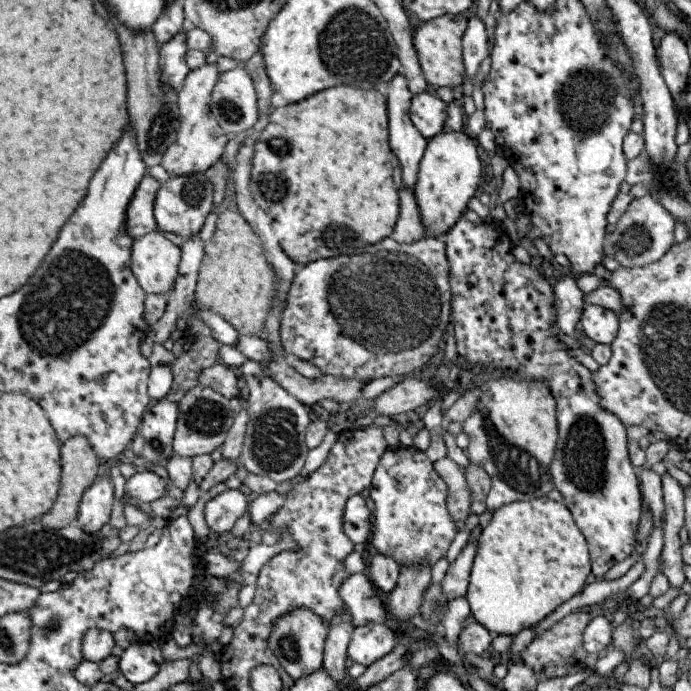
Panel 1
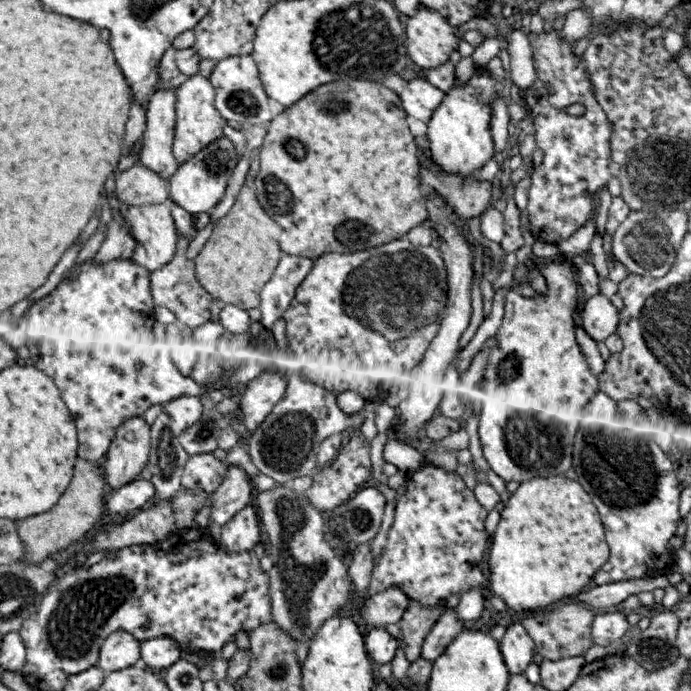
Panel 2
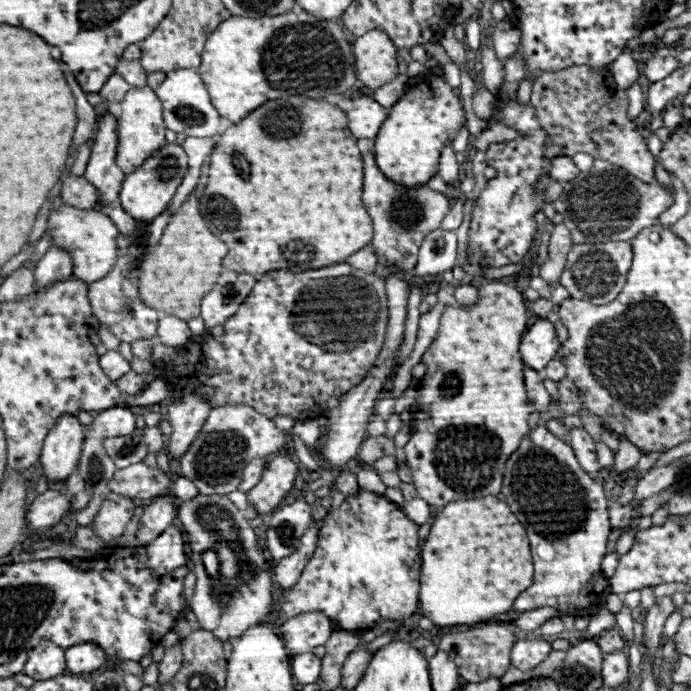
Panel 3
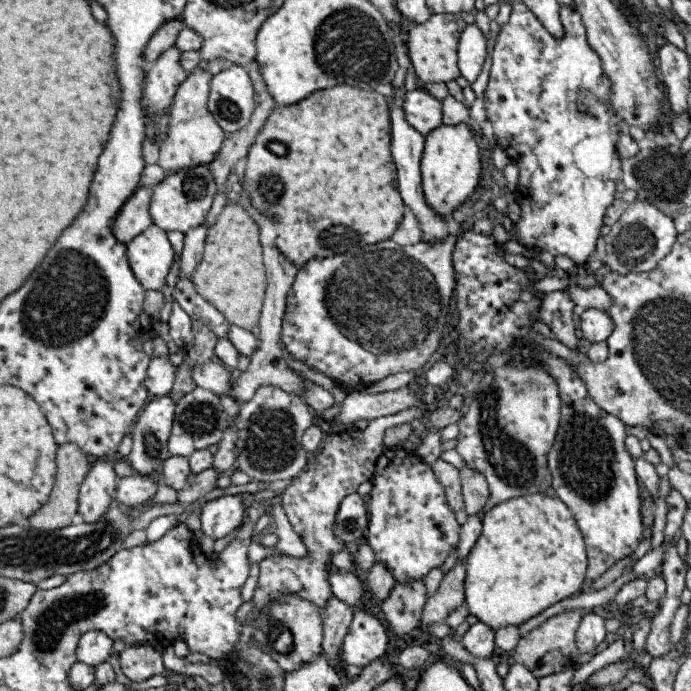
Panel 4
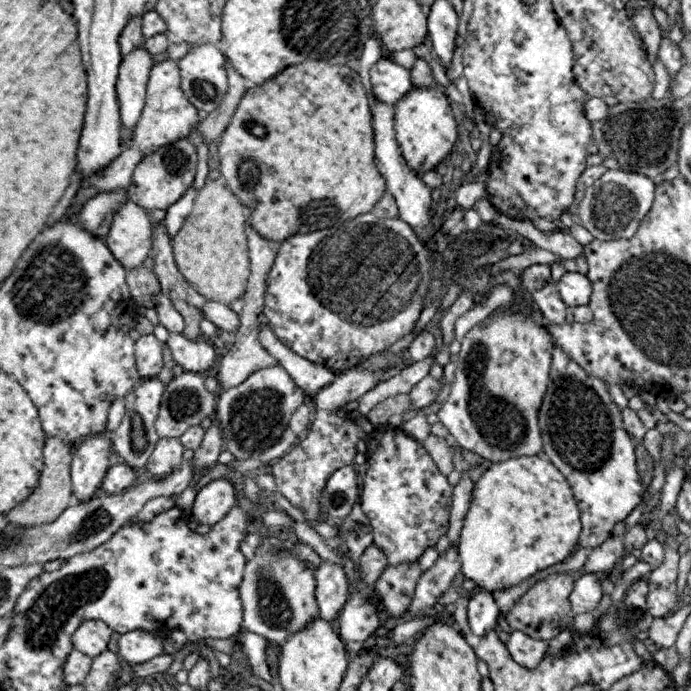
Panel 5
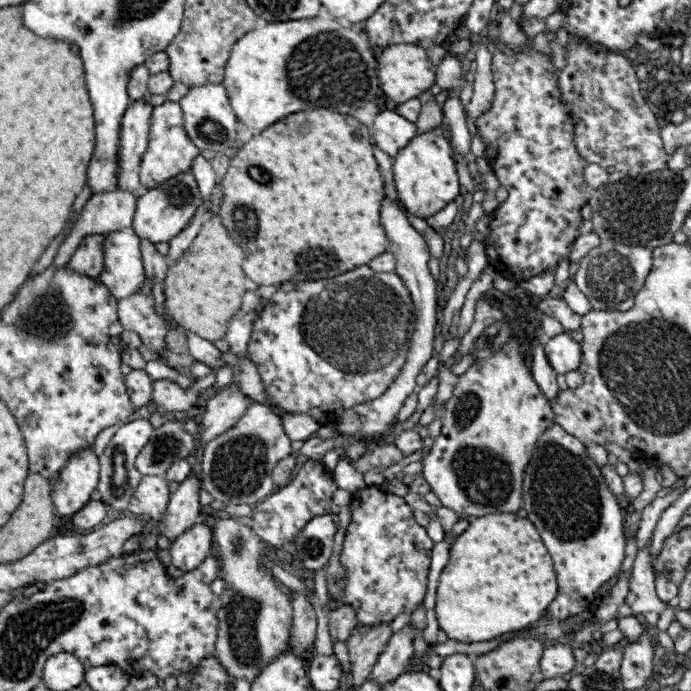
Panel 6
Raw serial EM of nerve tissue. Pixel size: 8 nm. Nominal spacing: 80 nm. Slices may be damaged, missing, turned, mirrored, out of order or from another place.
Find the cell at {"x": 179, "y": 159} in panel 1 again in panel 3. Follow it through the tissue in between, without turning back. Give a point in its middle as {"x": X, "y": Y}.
{"x": 140, "y": 129}

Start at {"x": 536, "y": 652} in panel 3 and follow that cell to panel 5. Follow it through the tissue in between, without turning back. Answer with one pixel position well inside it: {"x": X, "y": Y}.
{"x": 586, "y": 595}

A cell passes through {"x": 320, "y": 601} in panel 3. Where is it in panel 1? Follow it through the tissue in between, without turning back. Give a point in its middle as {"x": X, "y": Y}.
{"x": 411, "y": 523}

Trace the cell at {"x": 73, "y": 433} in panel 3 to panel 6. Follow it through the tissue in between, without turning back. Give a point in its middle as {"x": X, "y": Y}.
{"x": 73, "y": 489}

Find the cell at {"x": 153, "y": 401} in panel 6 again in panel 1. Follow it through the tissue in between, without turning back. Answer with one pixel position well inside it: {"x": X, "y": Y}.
{"x": 221, "y": 378}

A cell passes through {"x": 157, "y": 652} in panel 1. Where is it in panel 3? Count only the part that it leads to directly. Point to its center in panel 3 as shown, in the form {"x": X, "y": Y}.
{"x": 83, "y": 658}

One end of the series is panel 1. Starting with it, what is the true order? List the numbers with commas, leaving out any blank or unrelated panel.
1, 4, 5, 6, 2, 3

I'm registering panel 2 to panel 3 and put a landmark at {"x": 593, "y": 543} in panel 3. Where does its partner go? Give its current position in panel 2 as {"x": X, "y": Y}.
{"x": 663, "y": 517}

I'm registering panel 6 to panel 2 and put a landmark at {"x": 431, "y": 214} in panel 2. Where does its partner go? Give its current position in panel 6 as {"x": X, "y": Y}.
{"x": 392, "y": 246}

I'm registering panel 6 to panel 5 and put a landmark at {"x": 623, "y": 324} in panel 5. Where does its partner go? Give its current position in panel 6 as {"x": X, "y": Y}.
{"x": 615, "y": 391}

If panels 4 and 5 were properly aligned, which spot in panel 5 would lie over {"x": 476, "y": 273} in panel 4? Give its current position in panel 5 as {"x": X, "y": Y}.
{"x": 459, "y": 242}

